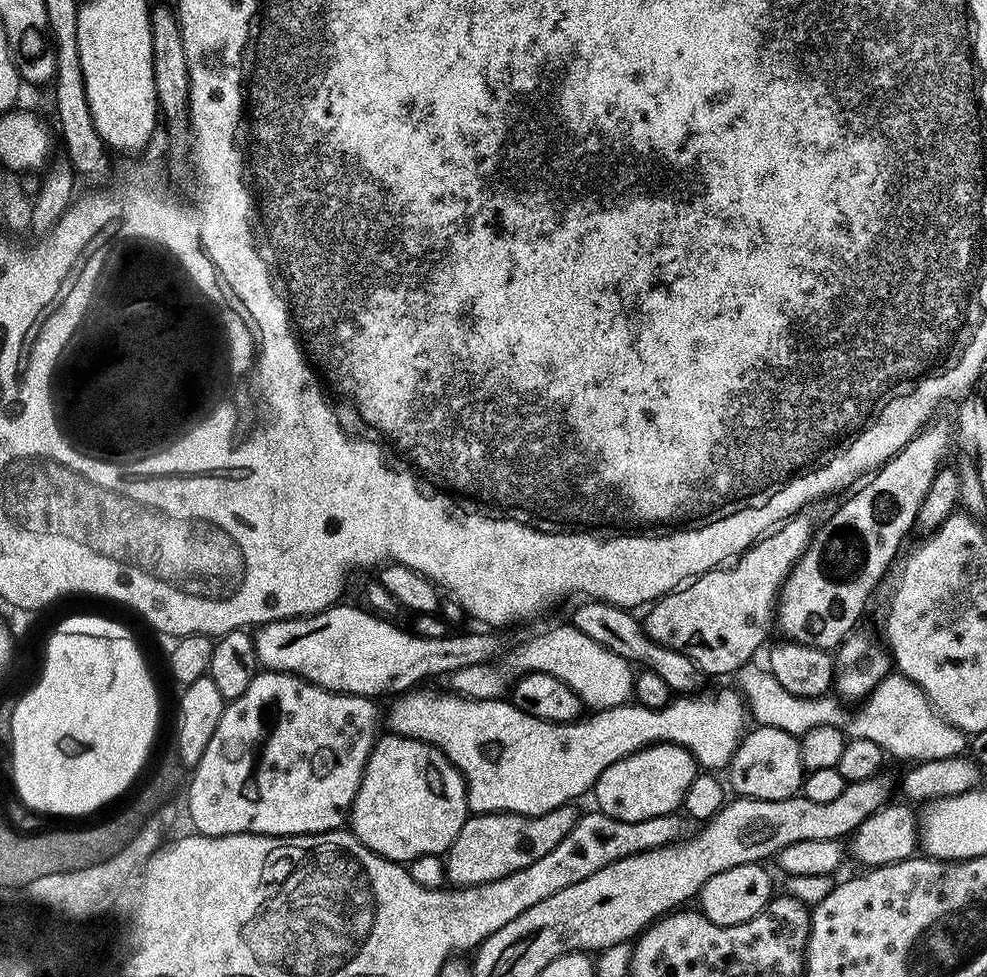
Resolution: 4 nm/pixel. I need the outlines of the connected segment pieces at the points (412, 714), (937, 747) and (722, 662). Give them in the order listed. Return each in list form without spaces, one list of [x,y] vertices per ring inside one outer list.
[[[735,687],[732,688],[712,692],[709,696],[680,694],[661,708],[647,708],[635,702],[627,702],[612,709],[593,711],[588,714],[592,716],[569,720],[567,724],[534,718],[534,714],[526,714],[504,698],[469,700],[448,690],[409,690],[386,712],[386,724],[388,720],[392,727],[389,729],[397,736],[434,745],[460,771],[464,787],[468,789],[469,813],[513,812],[519,816],[541,816],[558,806],[576,802],[583,792],[591,793],[606,766],[614,766],[614,762],[652,744],[676,744],[679,748],[685,748],[701,769],[727,769],[746,731],[746,701]]]
[[[899,674],[885,676],[883,682],[857,708],[860,709],[853,714],[852,721],[846,727],[847,735],[853,740],[866,738],[870,742],[878,742],[889,757],[897,756],[907,762],[944,759],[961,755],[969,747],[969,737],[949,720],[941,718],[914,681]]]
[[[813,502],[803,510],[791,515],[783,524],[761,536],[747,552],[735,561],[736,568],[721,566],[705,572],[704,575],[695,577],[677,596],[661,595],[651,605],[646,619],[646,631],[657,644],[667,644],[669,648],[680,652],[690,658],[700,667],[701,672],[712,676],[728,676],[739,673],[745,664],[753,659],[752,656],[760,647],[765,647],[764,639],[768,631],[773,631],[776,619],[776,605],[784,580],[791,574],[792,567],[802,558],[812,540],[812,534],[818,525],[829,515],[830,508],[827,503]]]

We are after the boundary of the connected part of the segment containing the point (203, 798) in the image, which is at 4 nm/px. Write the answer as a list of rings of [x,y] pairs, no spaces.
[[[267,670],[257,671],[255,678],[250,682],[250,686],[246,686],[246,694],[242,694],[238,699],[231,701],[230,706],[225,707],[222,718],[218,722],[218,730],[214,730],[214,738],[210,738],[210,746],[206,746],[206,754],[202,754],[202,758],[191,769],[192,781],[188,784],[188,804],[186,800],[186,816],[192,819],[192,824],[197,833],[201,836],[226,836],[226,835],[264,835],[264,836],[305,836],[311,832],[334,832],[345,827],[346,821],[349,819],[352,811],[352,803],[358,794],[358,786],[362,782],[362,774],[364,767],[368,761],[368,755],[372,752],[372,746],[378,739],[378,731],[376,732],[376,723],[381,723],[382,712],[376,709],[377,701],[366,696],[348,696],[344,692],[327,692],[325,688],[319,688],[317,684],[311,684],[310,681],[295,676],[289,672],[270,672]]]

